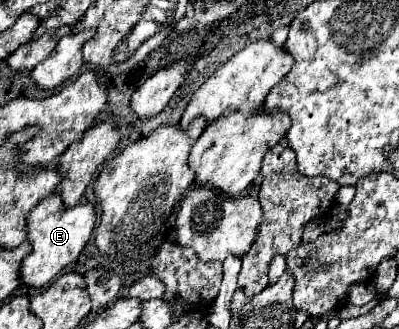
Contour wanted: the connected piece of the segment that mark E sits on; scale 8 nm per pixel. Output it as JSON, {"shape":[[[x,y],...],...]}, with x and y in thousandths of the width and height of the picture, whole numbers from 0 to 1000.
{"shape":[[[130,581],[120,599],[110,599],[70,653],[70,739],[80,745],[80,769],[55,793],[55,818],[50,818],[50,848],[60,866],[70,872],[110,872],[120,860],[130,860],[130,848],[170,805],[170,799],[185,799],[195,787],[195,775],[206,769],[211,745],[221,739],[226,714],[231,714],[231,696],[241,684],[241,629],[236,617],[195,617],[185,623],[180,635],[160,629],[155,617],[155,599],[145,581]]]}

